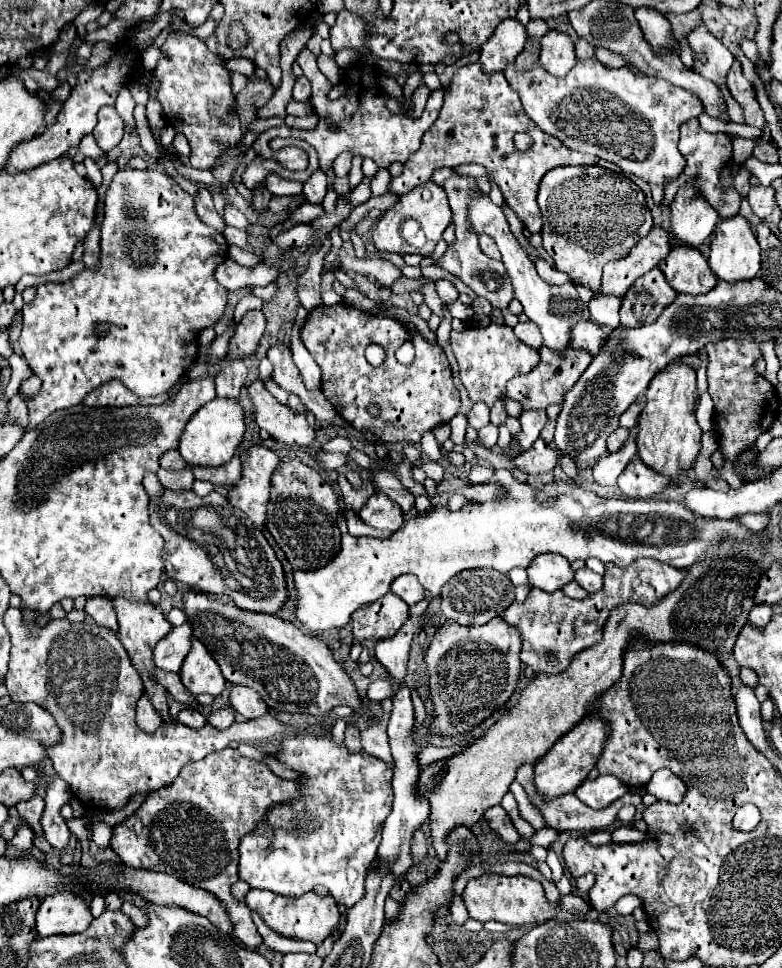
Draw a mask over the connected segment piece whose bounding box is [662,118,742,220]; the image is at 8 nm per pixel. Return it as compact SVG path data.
M694 118L694 120L686 120L686 124L680 126L678 150L686 158L686 172L682 172L682 176L678 176L676 180L668 180L664 184L664 200L662 200L662 206L670 206L674 202L674 196L678 194L680 186L684 186L686 182L692 182L694 188L696 188L696 192L706 202L710 202L710 206L714 206L718 210L718 216L722 220L736 216L738 210L740 210L742 196L736 192L734 186L722 186L722 182L720 182L722 168L726 166L726 162L732 160L732 144L730 144L730 138L724 132L716 132L716 134L706 132L700 126L698 118Z

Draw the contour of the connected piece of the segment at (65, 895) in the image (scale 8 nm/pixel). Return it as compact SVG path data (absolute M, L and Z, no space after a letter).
M64 890L42 898L36 912L36 930L40 938L52 934L76 934L88 928L92 920L88 902Z

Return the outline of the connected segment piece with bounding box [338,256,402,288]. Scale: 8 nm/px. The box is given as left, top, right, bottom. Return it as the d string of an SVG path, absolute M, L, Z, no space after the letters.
M345 256L339 261L338 268L346 268L346 270L354 270L354 272L360 272L360 274L368 274L368 276L374 276L382 286L392 286L400 276L400 268L390 264L388 260L382 260L382 258L364 258L360 260L357 257Z

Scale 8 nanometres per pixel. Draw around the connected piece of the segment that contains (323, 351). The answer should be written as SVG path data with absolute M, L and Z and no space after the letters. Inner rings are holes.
M346 304L334 308L318 306L310 312L300 338L322 370L322 392L336 412L356 430L370 428L386 444L418 444L424 432L448 424L462 406L460 394L452 384L448 358L438 342L428 342L420 332L408 332L396 318L375 316ZM404 342L412 342L416 350L410 366L402 366L394 358L396 348ZM370 344L378 344L386 352L386 360L376 368L366 364L364 358L364 350ZM370 404L380 408L378 416L368 414L366 408Z

